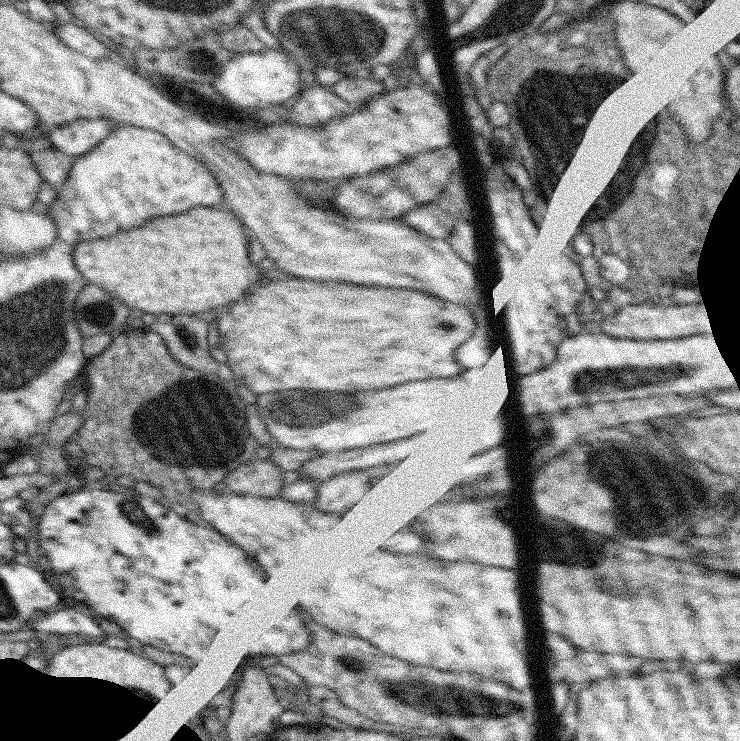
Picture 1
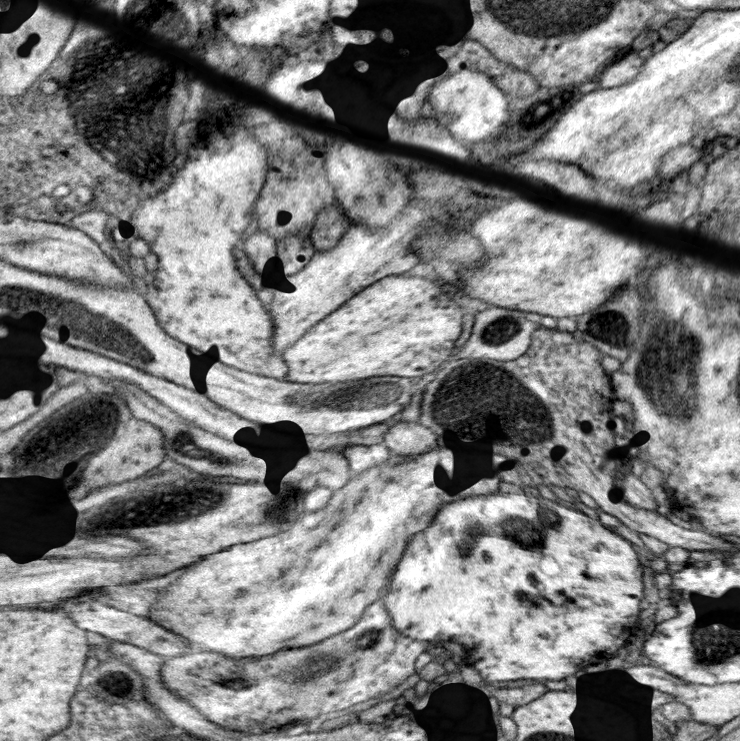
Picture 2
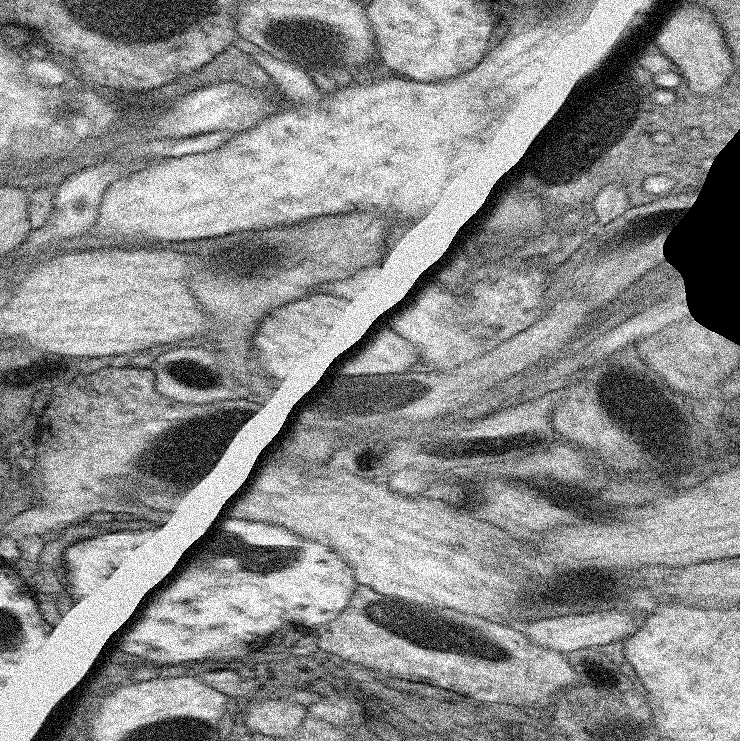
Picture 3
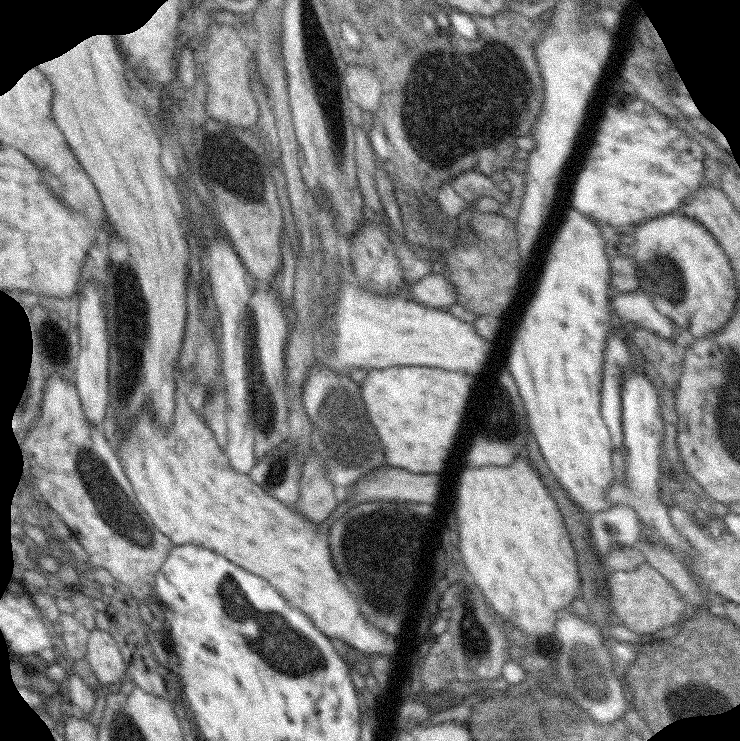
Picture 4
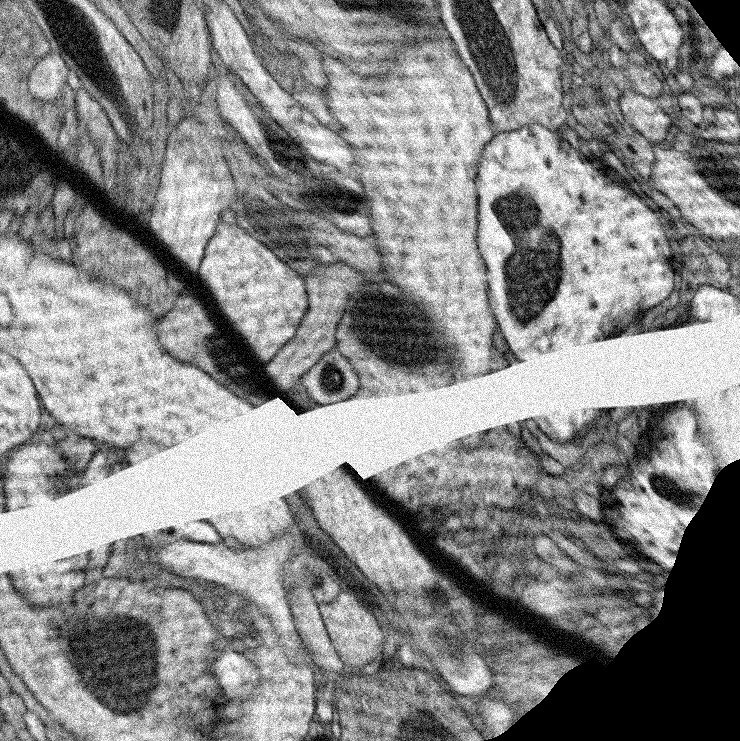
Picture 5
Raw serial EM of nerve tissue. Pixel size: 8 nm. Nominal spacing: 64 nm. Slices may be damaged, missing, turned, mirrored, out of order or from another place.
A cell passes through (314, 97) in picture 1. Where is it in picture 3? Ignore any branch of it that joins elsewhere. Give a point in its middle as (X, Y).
(293, 80)

